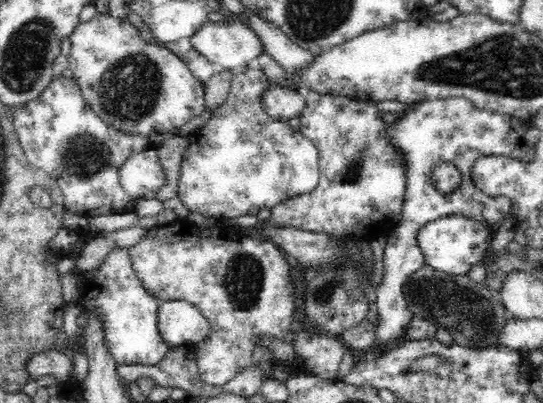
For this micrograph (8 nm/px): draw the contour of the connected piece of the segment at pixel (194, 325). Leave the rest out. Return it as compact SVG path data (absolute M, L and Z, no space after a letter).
M160 300L157 320L159 335L172 348L203 341L212 330L200 308L188 300Z

